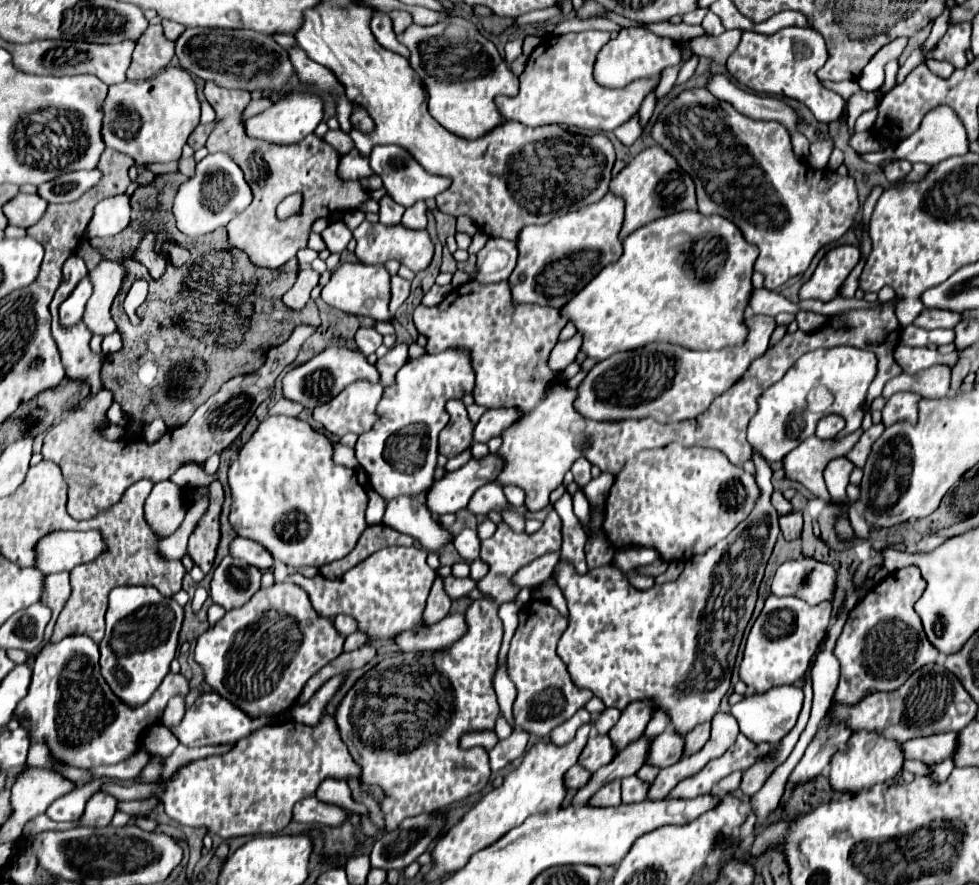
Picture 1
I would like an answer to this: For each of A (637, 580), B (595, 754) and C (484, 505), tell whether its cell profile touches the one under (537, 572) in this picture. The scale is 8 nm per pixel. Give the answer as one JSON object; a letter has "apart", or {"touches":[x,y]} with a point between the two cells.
{"A":"apart","B":"apart","C":"apart"}

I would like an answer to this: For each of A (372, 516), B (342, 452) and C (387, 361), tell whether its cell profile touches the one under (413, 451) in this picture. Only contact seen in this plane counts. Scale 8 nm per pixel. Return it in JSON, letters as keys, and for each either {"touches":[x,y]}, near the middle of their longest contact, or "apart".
{"A":{"touches":[378,494]},"B":{"touches":[356,458]},"C":{"touches":[395,374]}}

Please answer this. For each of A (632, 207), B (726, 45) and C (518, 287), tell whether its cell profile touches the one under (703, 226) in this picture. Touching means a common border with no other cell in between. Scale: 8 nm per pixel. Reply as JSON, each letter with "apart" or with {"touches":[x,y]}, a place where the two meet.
{"A":{"touches":[657,219]},"B":"apart","C":{"touches":[594,276]}}

